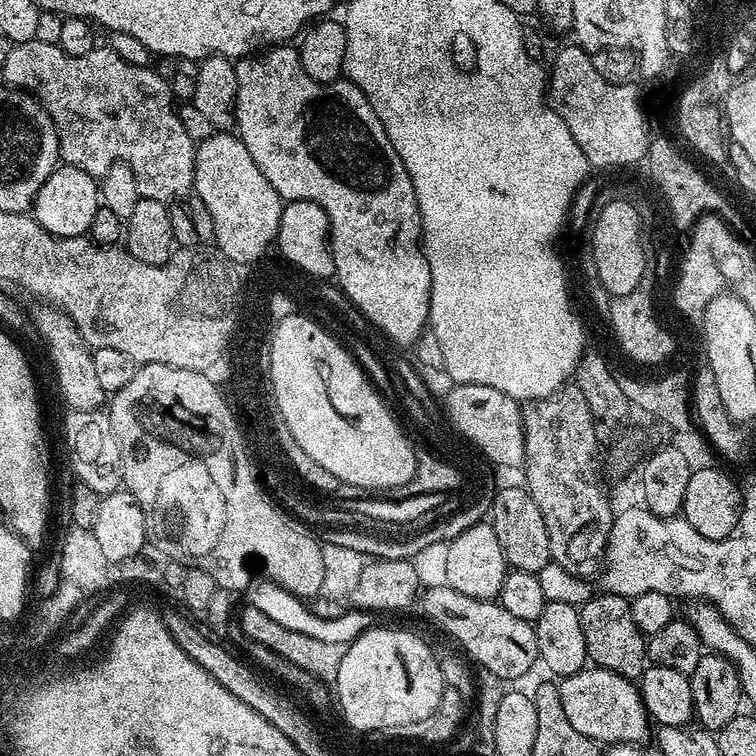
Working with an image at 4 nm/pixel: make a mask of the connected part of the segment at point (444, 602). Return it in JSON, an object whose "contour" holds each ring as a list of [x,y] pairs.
{"contour":[[[447,584],[428,588],[423,593],[422,602],[423,598],[425,614],[442,631],[449,632],[461,644],[459,647],[477,660],[480,668],[490,670],[490,674],[497,676],[501,682],[513,682],[539,661],[535,627],[527,620],[514,618],[514,614],[496,600],[466,598],[466,594],[458,594],[458,590],[449,588]]]}

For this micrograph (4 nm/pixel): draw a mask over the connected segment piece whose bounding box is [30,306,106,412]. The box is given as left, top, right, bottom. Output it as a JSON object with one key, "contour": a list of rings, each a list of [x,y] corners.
{"contour":[[[43,306],[36,313],[31,313],[31,323],[36,323],[36,332],[44,339],[48,347],[48,356],[52,359],[52,368],[56,371],[56,384],[60,387],[60,396],[68,403],[71,411],[97,410],[105,403],[106,393],[94,375],[92,349],[74,326],[72,319],[55,306]]]}

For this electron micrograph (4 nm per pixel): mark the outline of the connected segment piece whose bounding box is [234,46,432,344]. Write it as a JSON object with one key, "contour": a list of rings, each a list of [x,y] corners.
{"contour":[[[272,46],[235,61],[238,78],[235,131],[281,201],[313,200],[326,210],[333,222],[330,247],[337,270],[335,283],[396,340],[415,344],[428,324],[432,279],[422,247],[414,182],[410,182],[402,158],[398,158],[394,146],[390,146],[390,138],[386,138],[378,114],[374,114],[370,102],[366,102],[366,94],[346,78],[335,80],[333,84],[314,82],[314,78],[302,70],[299,51],[288,47]]]}

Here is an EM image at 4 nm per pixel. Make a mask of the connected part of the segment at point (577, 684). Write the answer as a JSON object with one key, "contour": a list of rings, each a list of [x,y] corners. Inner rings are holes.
{"contour":[[[586,666],[578,674],[565,676],[559,681],[562,710],[570,718],[570,726],[578,734],[589,736],[604,746],[613,744],[634,744],[637,746],[649,739],[650,717],[640,697],[639,687],[622,674],[614,674],[605,668]]]}

